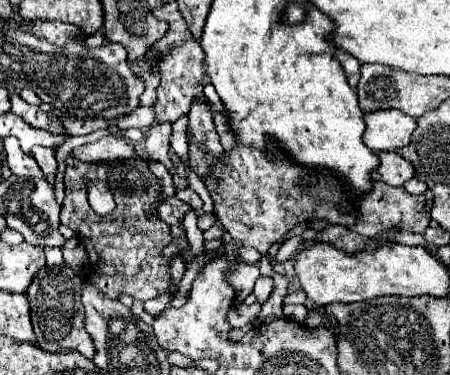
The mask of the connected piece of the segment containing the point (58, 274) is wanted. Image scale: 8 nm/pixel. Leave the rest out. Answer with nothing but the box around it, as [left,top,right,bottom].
[27,266,95,358]

